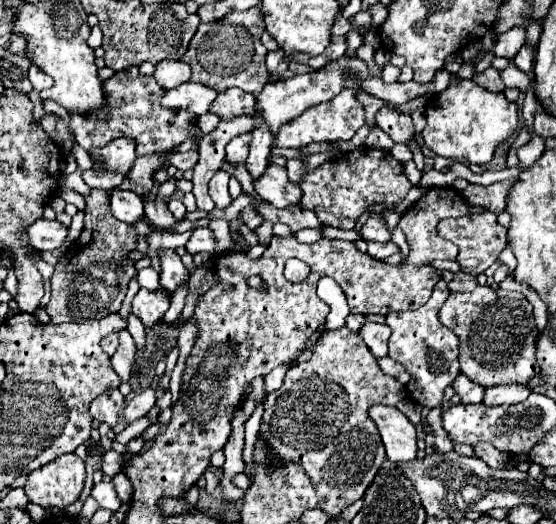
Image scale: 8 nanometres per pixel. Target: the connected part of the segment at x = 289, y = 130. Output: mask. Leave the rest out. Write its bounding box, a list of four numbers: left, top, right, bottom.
[276,91,364,147]

